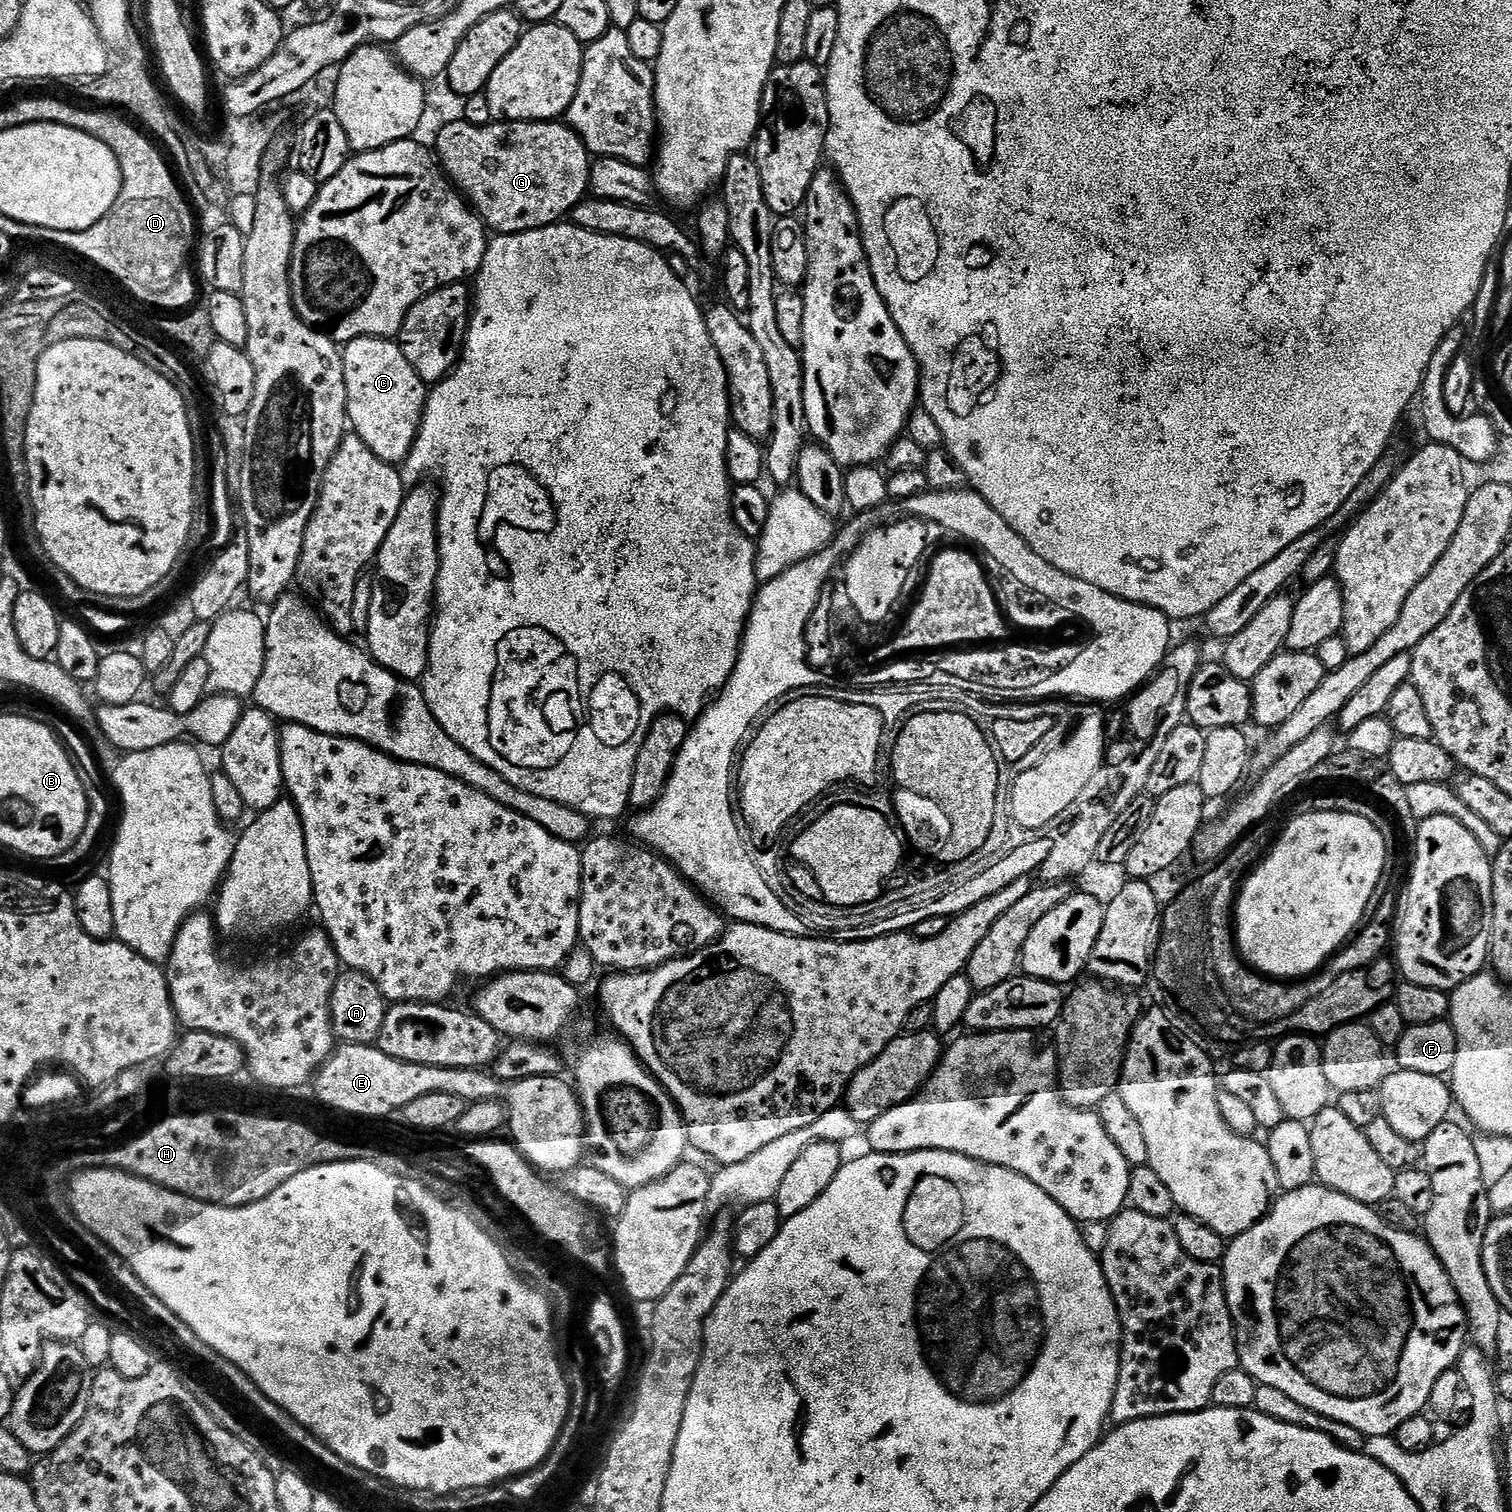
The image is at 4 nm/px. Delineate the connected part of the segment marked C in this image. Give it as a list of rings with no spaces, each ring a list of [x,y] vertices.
[[[382,336],[354,338],[343,345],[342,351],[351,431],[360,436],[382,462],[403,465],[416,441],[429,389],[422,378],[418,378],[414,366],[406,362],[406,354],[402,354],[395,339]]]

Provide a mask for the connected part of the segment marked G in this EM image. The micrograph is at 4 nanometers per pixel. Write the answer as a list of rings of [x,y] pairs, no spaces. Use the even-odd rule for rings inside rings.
[[[460,120],[443,128],[434,152],[445,175],[497,235],[524,233],[559,223],[589,191],[592,155],[579,134],[561,121],[501,121],[474,126]]]

